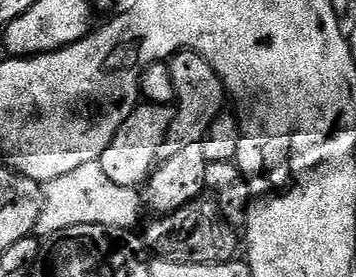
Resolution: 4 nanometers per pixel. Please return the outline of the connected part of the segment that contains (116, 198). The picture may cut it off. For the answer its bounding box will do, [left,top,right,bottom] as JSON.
[35,161,144,240]

